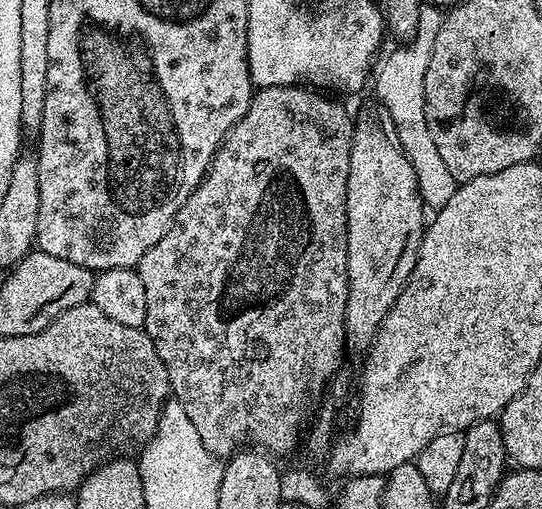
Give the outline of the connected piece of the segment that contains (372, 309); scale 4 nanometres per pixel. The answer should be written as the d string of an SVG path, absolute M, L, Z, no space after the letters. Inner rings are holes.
M371 102L353 121L354 137L350 143L348 166L348 194L346 217L348 218L348 302L346 303L346 346L351 353L365 354L380 330L386 315L394 309L400 290L410 280L418 261L424 231L424 205L418 192L418 179L412 170L412 162L406 156L398 137L398 127L392 122L392 114L384 105Z

